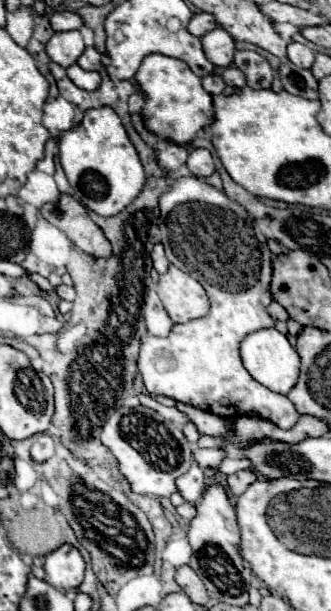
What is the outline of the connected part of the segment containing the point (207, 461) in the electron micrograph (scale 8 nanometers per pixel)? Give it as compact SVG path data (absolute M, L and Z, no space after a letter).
M194 447L194 457L196 457L196 461L202 469L204 467L218 467L228 457L228 451L222 449L222 447L216 447L216 449L198 449L198 447Z

